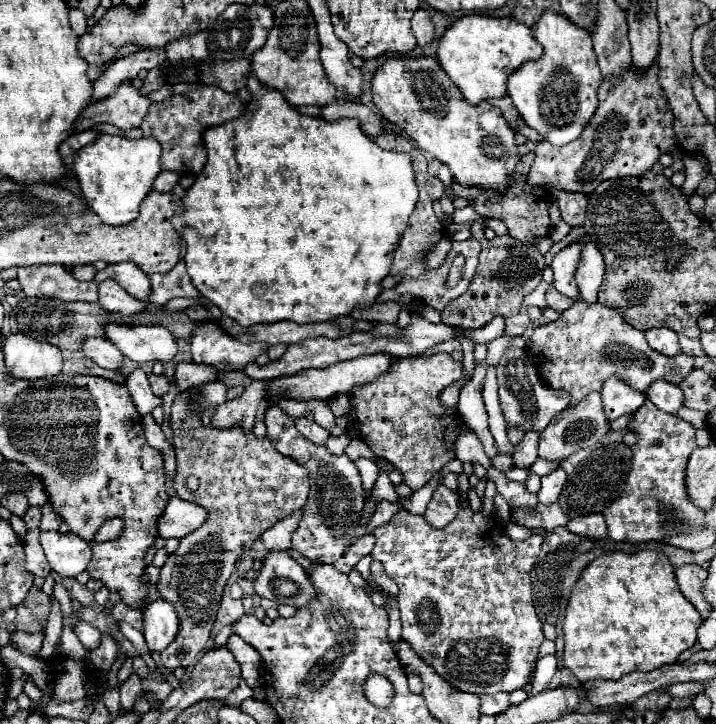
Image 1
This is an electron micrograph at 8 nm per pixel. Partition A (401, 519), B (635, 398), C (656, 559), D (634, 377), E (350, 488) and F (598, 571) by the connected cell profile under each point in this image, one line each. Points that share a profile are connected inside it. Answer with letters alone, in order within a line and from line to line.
A
B
C F
D
E

